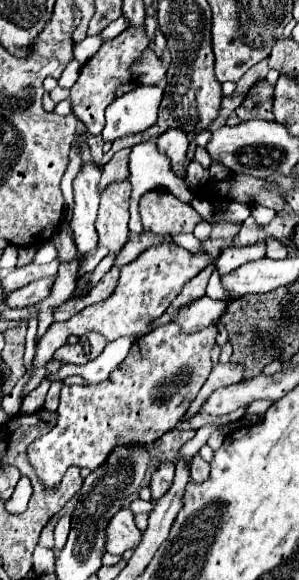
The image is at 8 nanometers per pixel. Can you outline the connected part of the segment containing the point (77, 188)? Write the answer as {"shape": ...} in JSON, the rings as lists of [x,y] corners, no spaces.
{"shape":[[[84,139],[80,149],[82,149],[82,169],[74,179],[74,215],[70,221],[70,229],[72,229],[70,233],[78,253],[86,255],[98,247],[94,221],[100,201],[100,191],[98,191],[100,169],[94,165],[94,159]]]}

